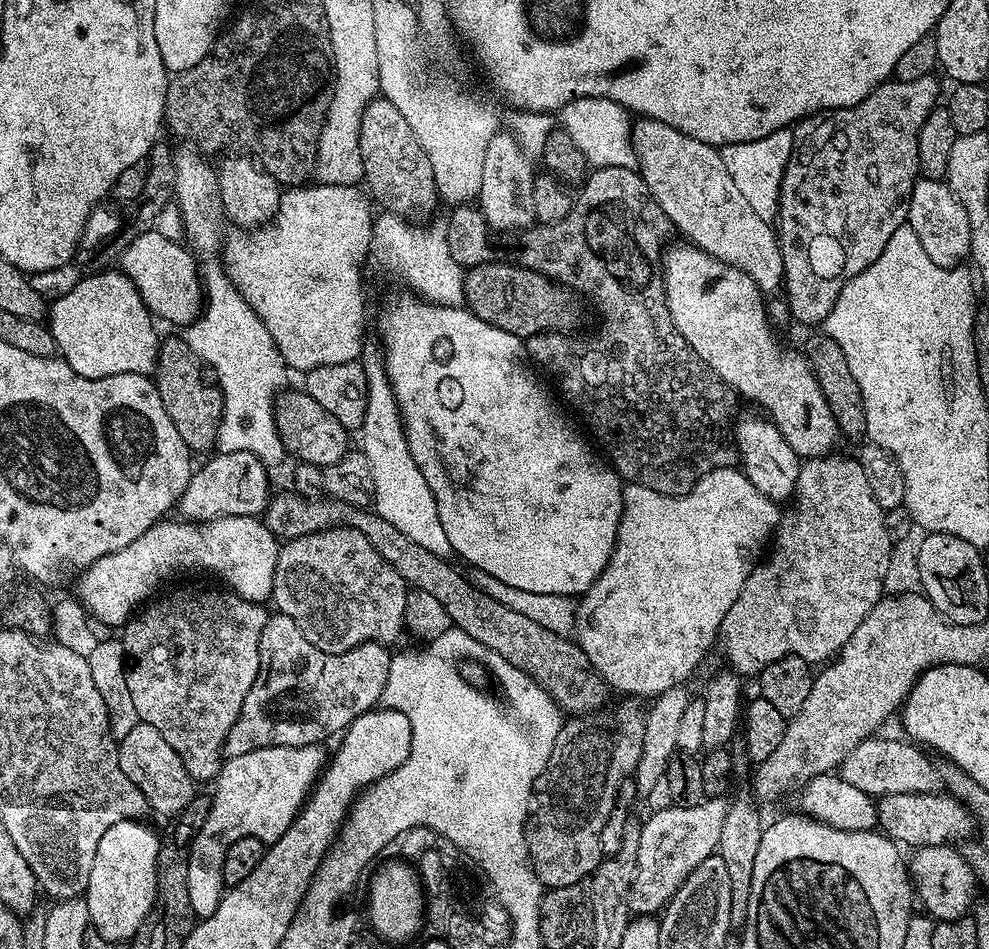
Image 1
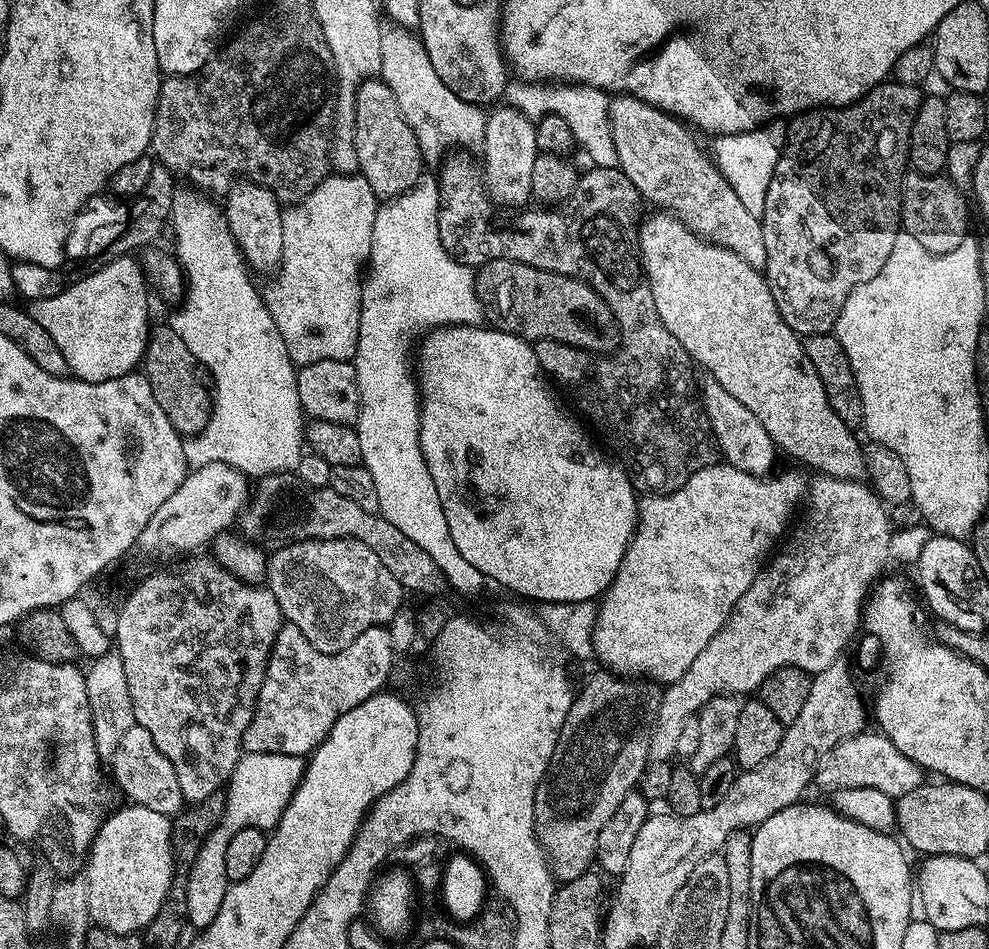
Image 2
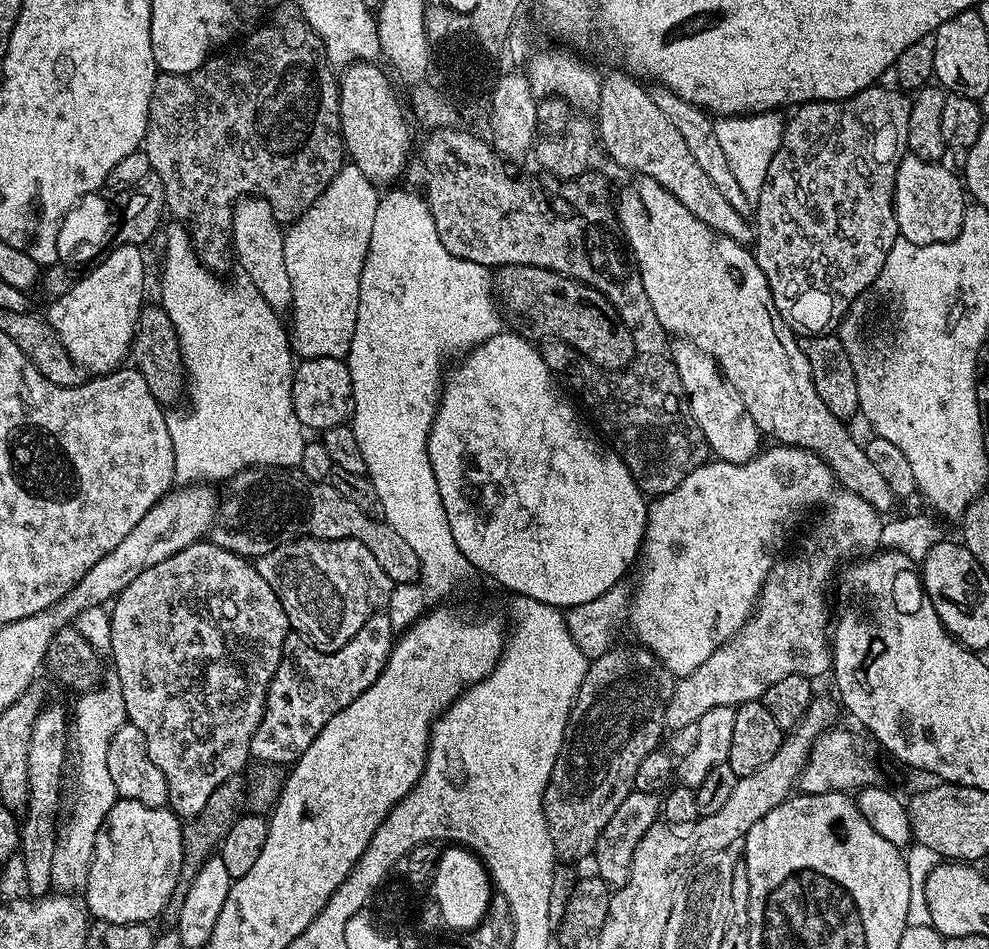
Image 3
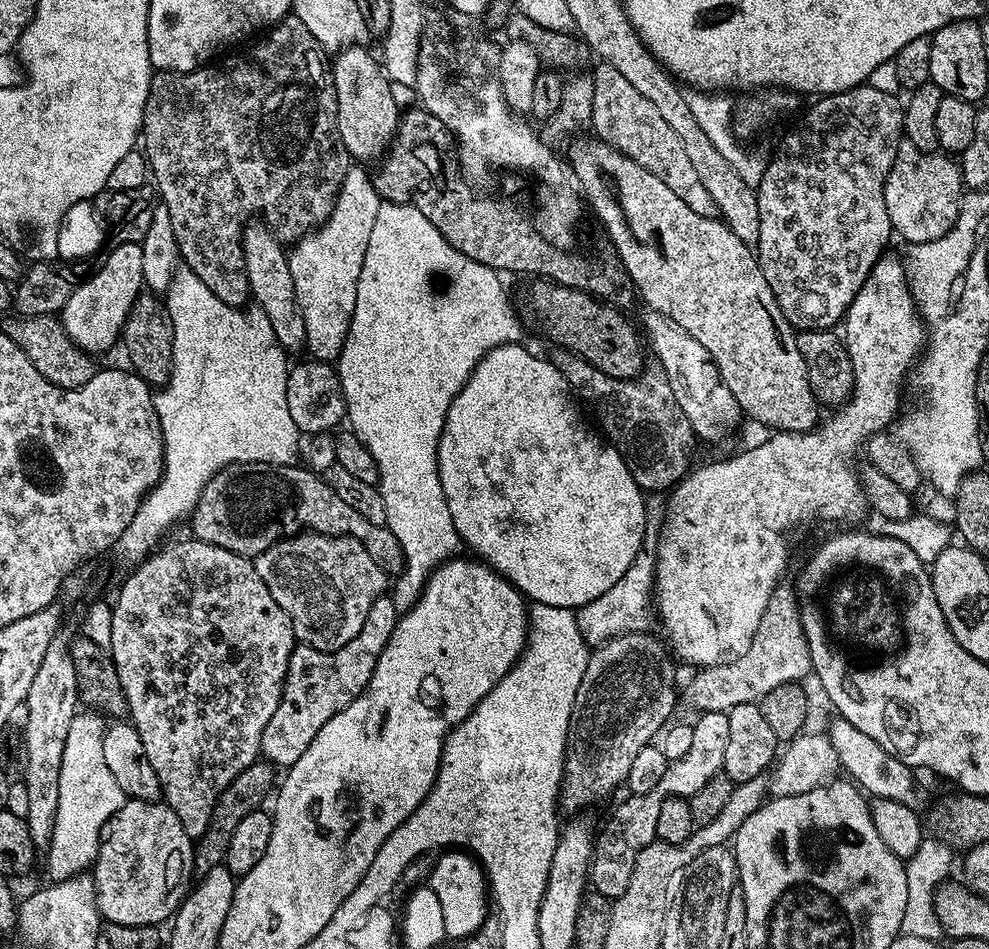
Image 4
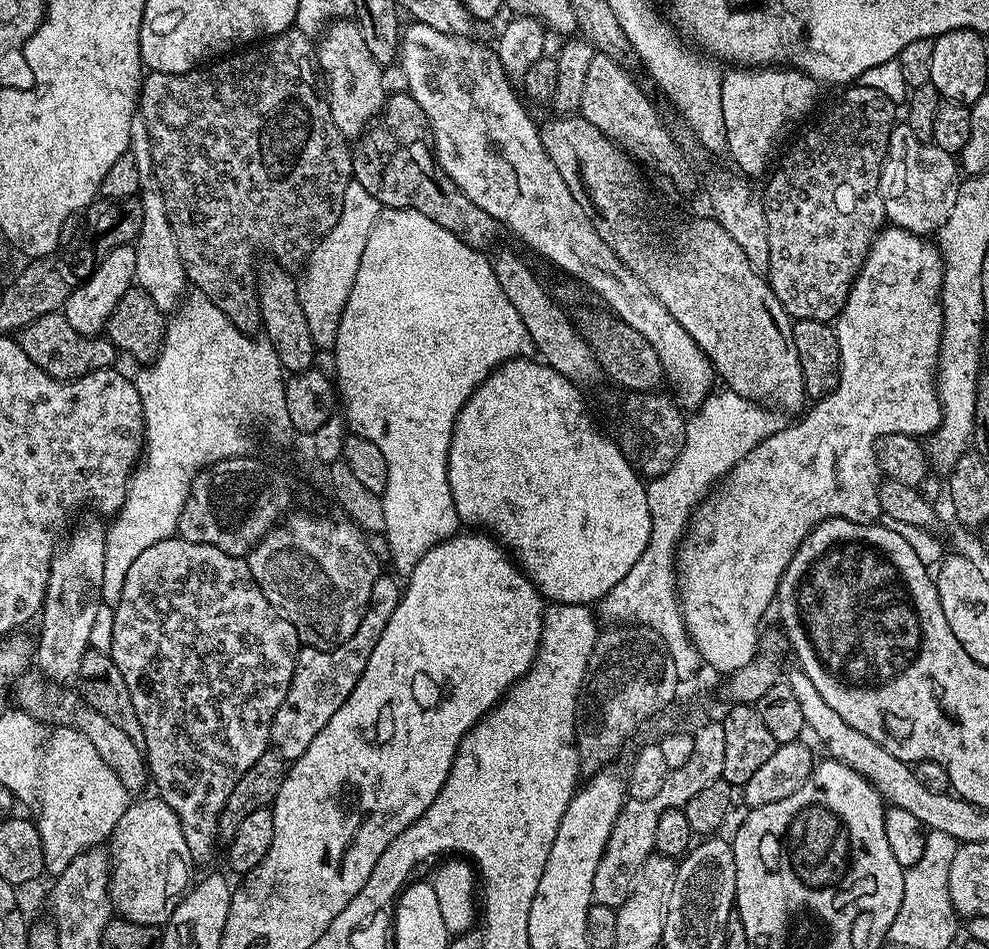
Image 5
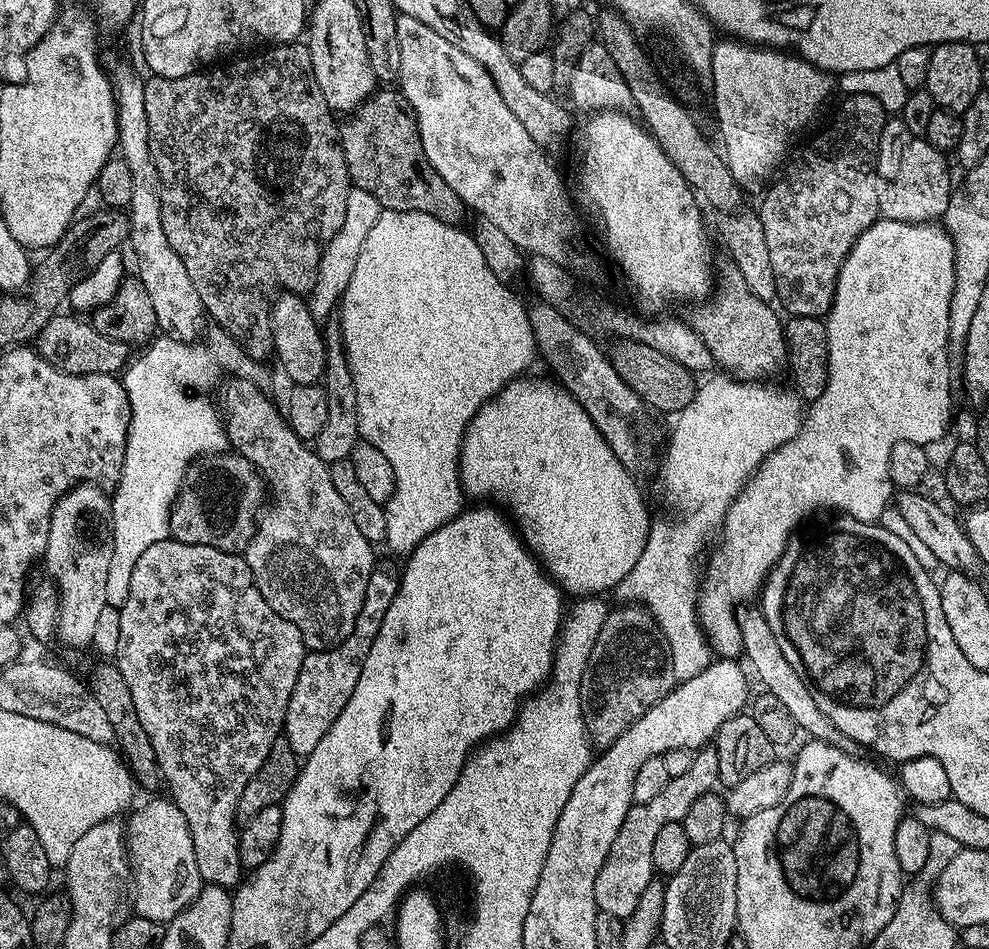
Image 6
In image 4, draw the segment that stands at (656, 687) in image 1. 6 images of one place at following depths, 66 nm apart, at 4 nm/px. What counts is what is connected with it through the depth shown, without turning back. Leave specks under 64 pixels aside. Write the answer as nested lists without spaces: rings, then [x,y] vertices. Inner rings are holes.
[[[885,254],[872,267],[862,290],[850,302],[848,312],[842,321],[842,339],[848,357],[852,360],[854,370],[854,386],[852,394],[845,404],[839,405],[832,417],[821,419],[815,429],[810,432],[776,432],[769,440],[764,440],[761,444],[756,444],[746,452],[738,456],[732,456],[729,460],[716,460],[713,464],[704,464],[701,468],[695,467],[689,471],[688,475],[671,491],[672,497],[667,497],[664,510],[664,522],[660,525],[660,540],[656,544],[656,583],[654,585],[654,612],[660,616],[660,624],[664,627],[664,632],[668,635],[666,639],[667,647],[671,655],[677,661],[685,660],[688,664],[697,664],[697,669],[703,670],[711,668],[713,664],[723,664],[729,658],[741,656],[748,649],[754,634],[758,630],[758,622],[762,622],[762,614],[766,614],[766,606],[774,594],[774,590],[781,583],[780,575],[784,572],[784,567],[788,564],[788,555],[792,552],[792,547],[811,530],[815,524],[820,524],[823,520],[860,520],[864,512],[869,511],[868,499],[864,496],[864,488],[860,485],[860,478],[857,469],[852,469],[852,460],[856,456],[856,451],[861,451],[862,445],[869,436],[876,435],[877,432],[885,431],[888,423],[897,419],[900,408],[900,387],[904,384],[904,375],[913,371],[918,357],[926,347],[926,325],[920,319],[920,314],[916,310],[916,303],[912,297],[911,290],[908,289],[908,275],[904,273],[904,261],[899,255],[891,256]]]

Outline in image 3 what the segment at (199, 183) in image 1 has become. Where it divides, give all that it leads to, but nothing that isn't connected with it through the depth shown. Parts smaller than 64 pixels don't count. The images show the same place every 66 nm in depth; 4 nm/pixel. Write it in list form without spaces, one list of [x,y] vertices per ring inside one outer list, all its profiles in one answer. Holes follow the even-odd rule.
[[[179,222],[163,233],[164,273],[160,276],[158,303],[170,314],[174,330],[178,334],[180,356],[184,360],[186,388],[189,393],[200,392],[200,405],[193,416],[169,411],[166,430],[170,430],[170,442],[174,446],[174,470],[181,485],[227,481],[243,468],[275,468],[296,470],[302,462],[302,450],[306,443],[306,429],[294,414],[292,401],[292,374],[294,353],[289,329],[280,322],[281,315],[272,309],[258,294],[254,282],[243,274],[236,274],[232,284],[219,280],[217,273],[207,268],[192,248],[192,238],[187,227]]]

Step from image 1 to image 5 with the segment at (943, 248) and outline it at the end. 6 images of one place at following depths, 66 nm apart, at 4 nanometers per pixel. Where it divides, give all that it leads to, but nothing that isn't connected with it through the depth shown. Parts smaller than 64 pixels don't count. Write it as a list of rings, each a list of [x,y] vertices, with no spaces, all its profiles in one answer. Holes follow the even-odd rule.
[[[907,122],[897,123],[880,168],[879,193],[887,223],[925,238],[939,233],[940,227],[950,218],[950,210],[954,210],[961,179],[962,169],[953,153],[920,140]]]

